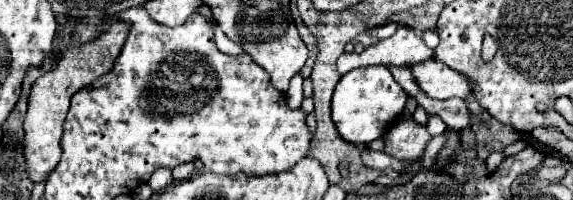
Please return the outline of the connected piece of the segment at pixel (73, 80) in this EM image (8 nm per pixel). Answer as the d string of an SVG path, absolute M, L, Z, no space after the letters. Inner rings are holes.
M105 19L107 29L99 33L95 39L83 43L83 45L71 45L61 55L55 69L39 77L29 95L29 109L25 115L25 157L27 157L27 169L31 181L45 181L49 173L55 169L61 157L61 135L63 135L63 121L69 109L69 99L79 89L91 85L95 79L99 79L103 73L113 69L115 59L121 53L121 47L129 35L129 23L121 19Z

